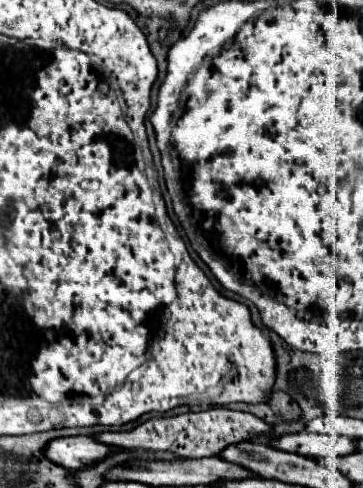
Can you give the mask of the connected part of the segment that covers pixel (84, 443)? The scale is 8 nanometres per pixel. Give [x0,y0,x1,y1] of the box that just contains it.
[43,436,115,470]

